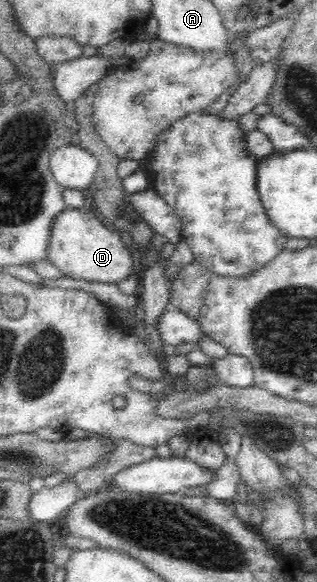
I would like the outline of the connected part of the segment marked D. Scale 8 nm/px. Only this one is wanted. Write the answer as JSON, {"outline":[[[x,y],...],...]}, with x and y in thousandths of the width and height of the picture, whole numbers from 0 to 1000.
{"outline":[[[290,356],[259,361],[205,357],[170,371],[158,385],[145,443],[177,457],[196,474],[300,486],[369,488],[416,467],[423,454],[404,431],[404,416],[312,375]]]}

